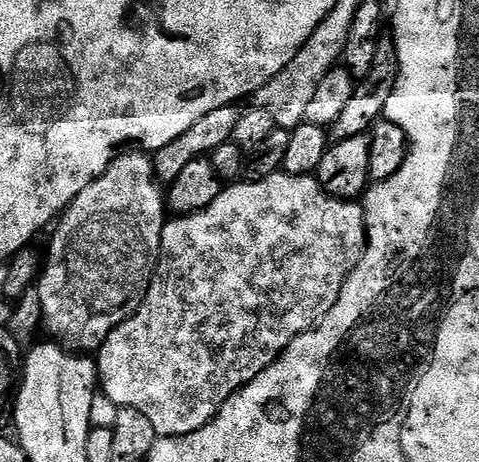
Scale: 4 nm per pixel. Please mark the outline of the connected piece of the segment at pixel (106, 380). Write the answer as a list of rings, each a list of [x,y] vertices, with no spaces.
[[[280,173],[265,177],[265,181],[236,181],[224,186],[213,205],[192,215],[171,217],[164,222],[159,263],[155,267],[153,281],[145,293],[145,301],[141,301],[139,308],[121,325],[117,325],[113,333],[109,333],[109,337],[98,349],[97,366],[101,391],[119,408],[128,407],[145,413],[145,417],[149,417],[149,422],[153,425],[156,436],[168,439],[201,429],[217,414],[221,405],[225,405],[225,401],[233,397],[233,393],[249,385],[249,381],[253,381],[257,373],[269,369],[269,365],[273,365],[273,361],[279,359],[279,354],[297,336],[319,326],[329,309],[337,305],[337,297],[341,297],[345,281],[351,276],[353,269],[357,269],[366,249],[367,222],[362,206],[358,202],[330,195],[314,175]]]

